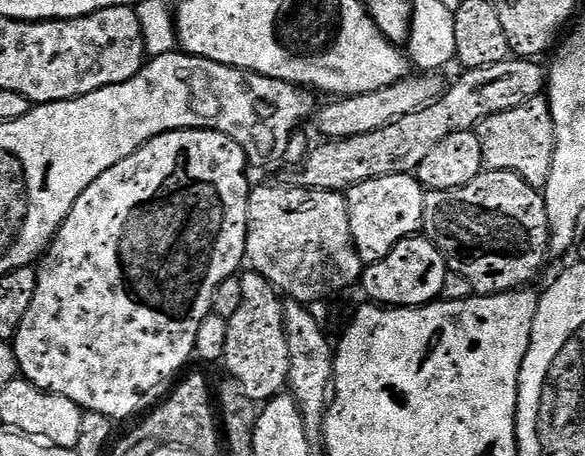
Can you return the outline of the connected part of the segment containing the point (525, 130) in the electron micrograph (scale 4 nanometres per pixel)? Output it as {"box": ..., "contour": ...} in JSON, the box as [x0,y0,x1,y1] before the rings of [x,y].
{"box":[476,96,554,186],"contour":[[[545,96],[531,97],[516,107],[488,115],[476,126],[476,132],[482,148],[482,160],[489,168],[512,171],[523,177],[529,185],[545,186],[554,158],[554,125],[550,121],[550,103]]]}

